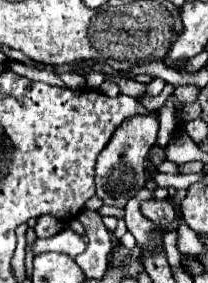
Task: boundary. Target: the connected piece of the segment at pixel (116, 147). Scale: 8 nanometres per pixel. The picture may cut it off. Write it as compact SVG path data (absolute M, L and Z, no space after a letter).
M133 116L125 120L105 146L105 150L99 154L97 166L95 166L95 184L97 184L97 196L109 204L109 206L119 206L125 208L127 200L133 198L143 186L145 186L145 172L143 172L143 162L149 152L149 148L157 140L157 130L159 130L159 118L155 116Z

